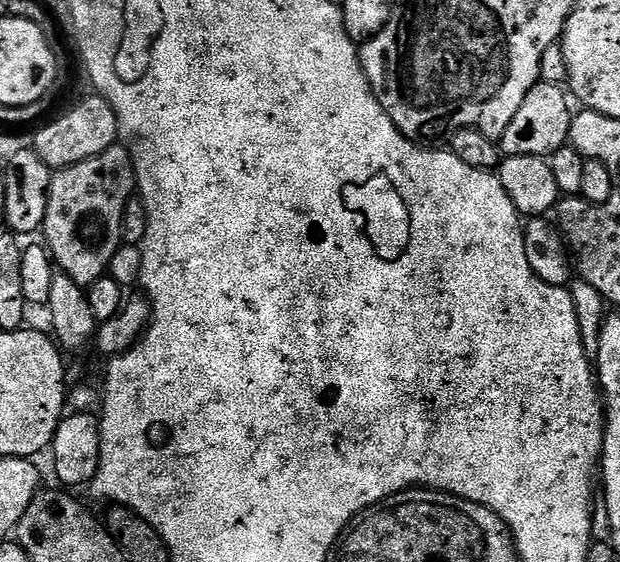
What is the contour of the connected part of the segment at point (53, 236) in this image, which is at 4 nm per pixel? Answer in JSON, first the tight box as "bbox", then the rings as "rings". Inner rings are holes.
{"bbox":[41,143,135,287],"rings":[[[118,143],[92,159],[84,159],[66,169],[59,169],[51,176],[48,211],[41,232],[46,233],[44,244],[50,250],[55,266],[61,272],[67,273],[77,285],[89,287],[96,279],[109,274],[112,255],[116,255],[118,248],[124,244],[122,224],[126,205],[135,193],[134,159],[130,155],[129,148]]]}

